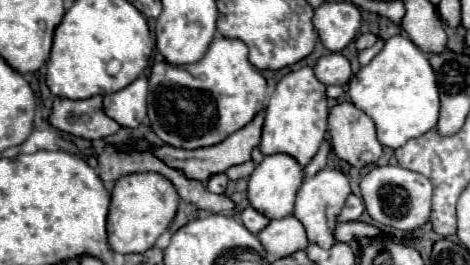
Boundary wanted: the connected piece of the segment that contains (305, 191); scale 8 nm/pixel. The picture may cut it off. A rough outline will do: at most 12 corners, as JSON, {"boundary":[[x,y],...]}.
{"boundary":[[323,168],[297,190],[293,216],[311,244],[331,248],[337,212],[351,194],[339,170]]}

